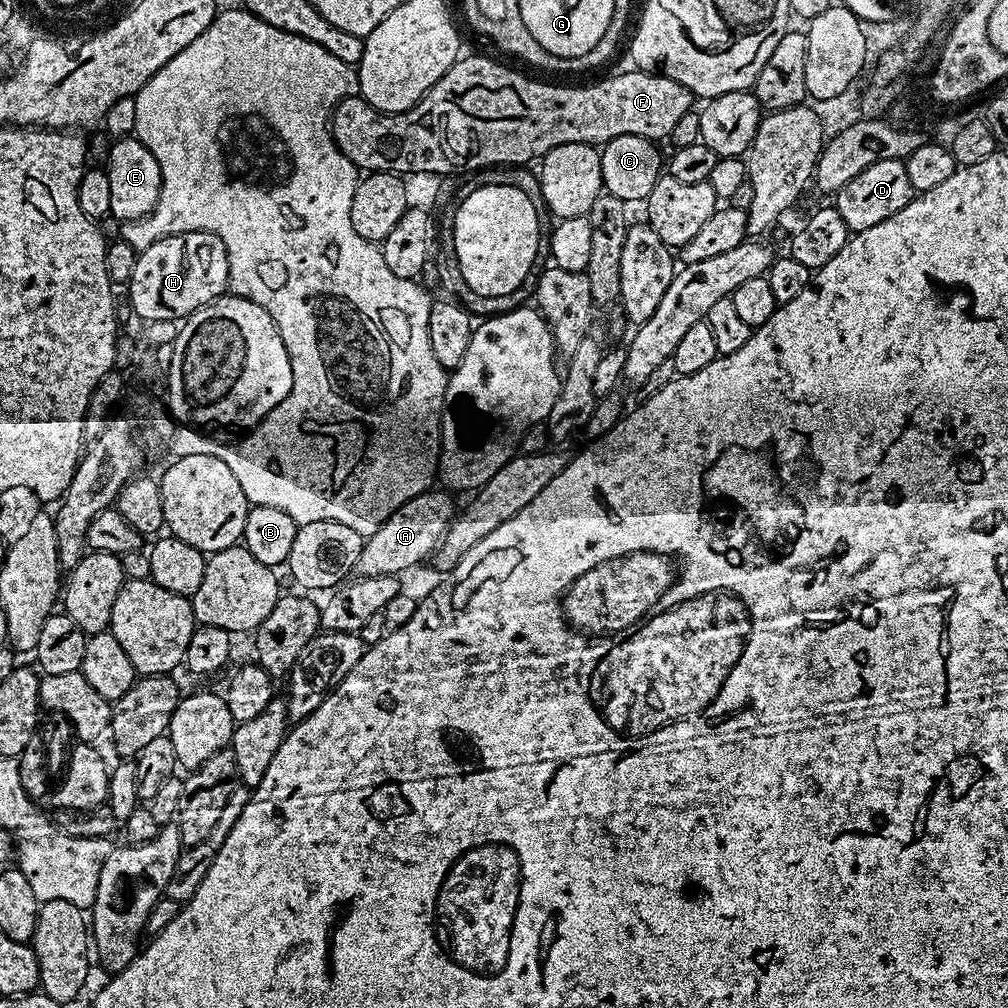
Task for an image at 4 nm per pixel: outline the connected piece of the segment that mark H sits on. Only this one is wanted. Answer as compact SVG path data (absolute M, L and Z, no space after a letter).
M183 232L163 236L135 258L136 265L128 280L128 300L144 322L183 321L228 292L230 262L218 234Z

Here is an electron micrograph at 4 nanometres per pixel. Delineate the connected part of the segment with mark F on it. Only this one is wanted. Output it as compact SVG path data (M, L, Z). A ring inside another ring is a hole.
M468 56L457 60L414 107L405 112L379 112L364 97L347 96L332 112L330 127L336 148L350 158L357 169L369 172L429 172L448 178L451 172L471 172L493 166L528 166L563 144L603 146L622 134L634 134L653 142L671 137L682 114L693 111L692 91L668 76L631 70L608 76L585 88L567 88L531 80L488 56Z

